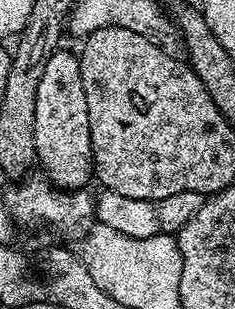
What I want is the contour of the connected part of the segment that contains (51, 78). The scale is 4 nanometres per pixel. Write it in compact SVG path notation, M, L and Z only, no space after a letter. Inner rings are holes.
M55 50L44 66L40 87L36 89L36 146L34 155L45 179L56 188L82 190L94 176L94 155L92 154L92 134L88 126L88 98L84 98L84 86L80 78L80 59L70 52Z

